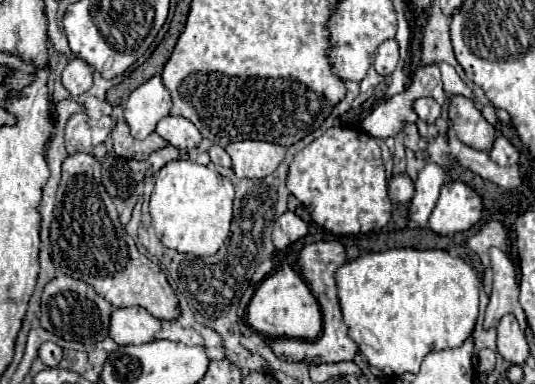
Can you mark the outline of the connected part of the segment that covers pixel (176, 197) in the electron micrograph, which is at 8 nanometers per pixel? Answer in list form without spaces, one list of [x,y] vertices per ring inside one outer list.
[[[187,159],[169,161],[157,173],[149,205],[151,225],[165,247],[207,257],[217,253],[217,249],[229,237],[229,225],[233,217],[233,185],[227,177],[211,167]]]

